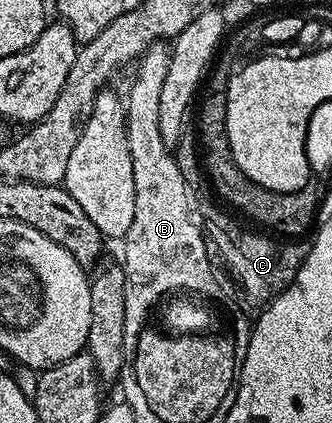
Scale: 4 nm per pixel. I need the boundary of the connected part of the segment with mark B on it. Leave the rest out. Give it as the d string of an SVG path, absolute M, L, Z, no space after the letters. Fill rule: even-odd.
M164 42L152 43L141 58L136 60L137 72L129 87L129 96L123 102L127 122L126 135L129 138L130 153L135 181L135 214L129 231L123 238L124 269L123 299L126 315L123 324L123 359L136 356L129 351L135 345L135 333L146 326L149 305L166 295L188 291L197 295L203 293L219 299L228 312L238 310L237 290L233 281L218 269L213 260L202 226L195 223L191 211L188 183L179 172L171 148L163 141L159 128L159 97L163 80L167 78L170 48Z

